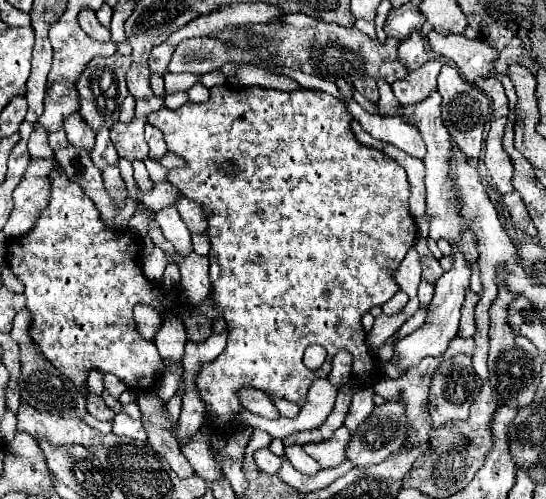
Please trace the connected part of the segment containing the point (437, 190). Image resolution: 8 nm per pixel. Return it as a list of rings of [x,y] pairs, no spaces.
[[[434,91],[428,99],[414,103],[414,105],[400,105],[398,107],[400,115],[410,117],[414,121],[414,125],[418,127],[418,131],[424,137],[426,143],[426,157],[424,157],[424,165],[426,165],[426,215],[430,217],[430,227],[428,227],[428,235],[430,237],[444,237],[446,241],[450,241],[454,247],[462,237],[462,217],[458,215],[458,201],[456,201],[456,189],[454,189],[454,181],[448,177],[448,157],[450,157],[450,133],[446,131],[444,123],[442,123],[442,113],[440,113],[440,95]]]

